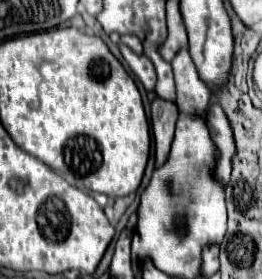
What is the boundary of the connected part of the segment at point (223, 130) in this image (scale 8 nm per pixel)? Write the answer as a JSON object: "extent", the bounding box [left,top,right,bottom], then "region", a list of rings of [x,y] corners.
{"extent":[206,105,234,183],"region":[[[212,105],[208,109],[206,121],[208,121],[208,127],[212,131],[212,139],[214,139],[216,147],[220,149],[220,161],[218,161],[216,173],[220,175],[220,179],[224,183],[228,183],[228,179],[230,179],[230,159],[234,155],[234,139],[232,139],[230,123],[228,123],[220,105]]]}

